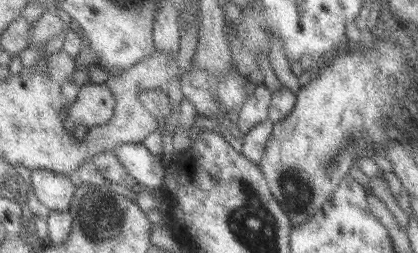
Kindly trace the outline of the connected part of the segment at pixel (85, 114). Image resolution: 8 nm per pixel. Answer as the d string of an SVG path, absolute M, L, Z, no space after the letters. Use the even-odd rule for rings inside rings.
M85 84L78 89L78 95L67 109L64 131L69 134L73 128L81 124L88 129L104 125L112 116L115 104L110 91L103 84Z

